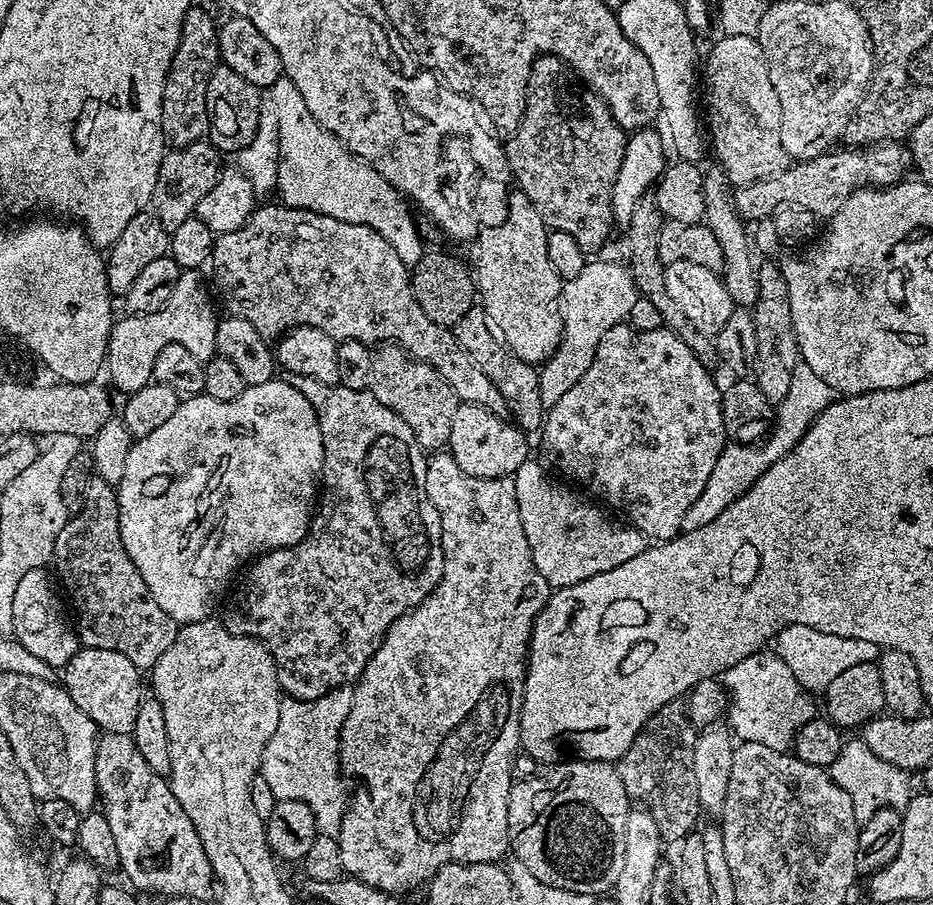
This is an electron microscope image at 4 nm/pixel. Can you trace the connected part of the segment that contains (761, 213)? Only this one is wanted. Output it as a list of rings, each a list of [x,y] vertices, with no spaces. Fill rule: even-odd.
[[[885,142],[871,146],[852,146],[849,152],[829,151],[813,160],[793,163],[785,172],[750,186],[736,188],[734,203],[740,219],[745,222],[764,220],[776,215],[782,208],[804,208],[817,218],[833,216],[859,188],[898,184],[905,179],[910,168],[910,157],[905,145],[900,142]]]

